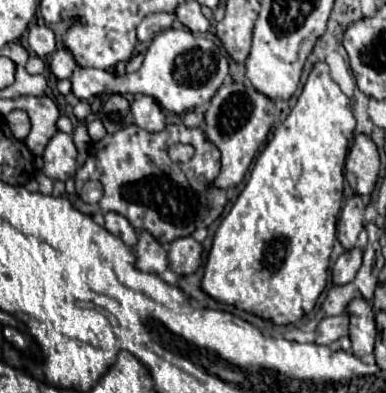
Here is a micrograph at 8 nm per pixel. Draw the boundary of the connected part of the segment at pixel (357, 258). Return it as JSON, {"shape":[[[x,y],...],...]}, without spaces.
{"shape":[[[354,246],[352,250],[344,252],[338,256],[334,268],[332,268],[332,278],[334,278],[334,284],[346,284],[346,282],[352,282],[360,264],[362,264],[362,248]]]}

